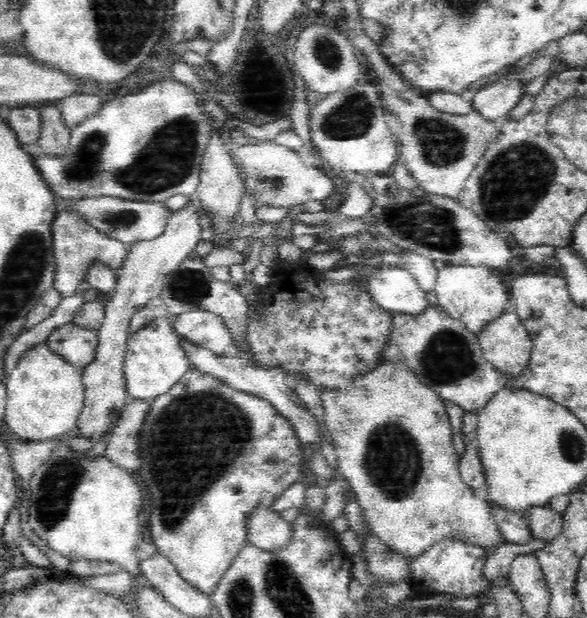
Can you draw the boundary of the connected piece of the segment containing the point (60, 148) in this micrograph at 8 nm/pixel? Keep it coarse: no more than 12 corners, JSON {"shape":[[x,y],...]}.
{"shape":[[56,100],[42,104],[38,139],[45,157],[67,155],[71,129]]}

